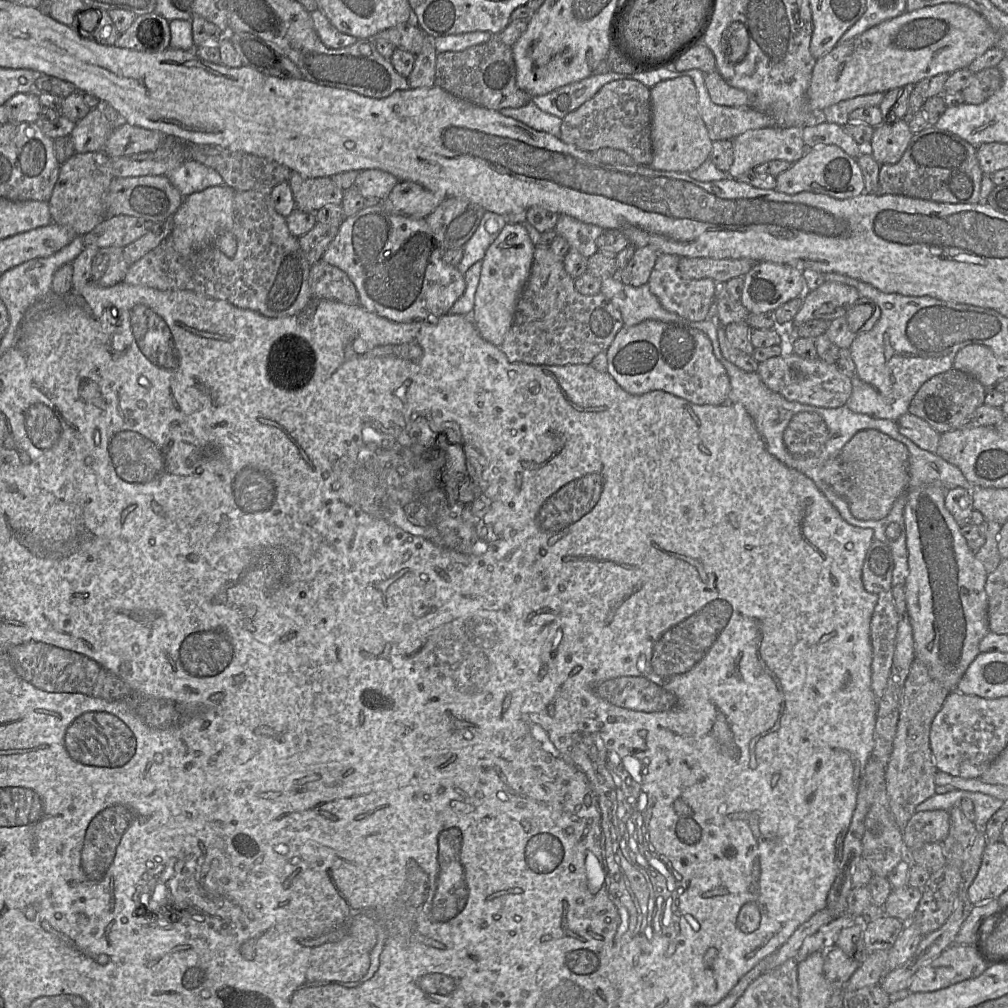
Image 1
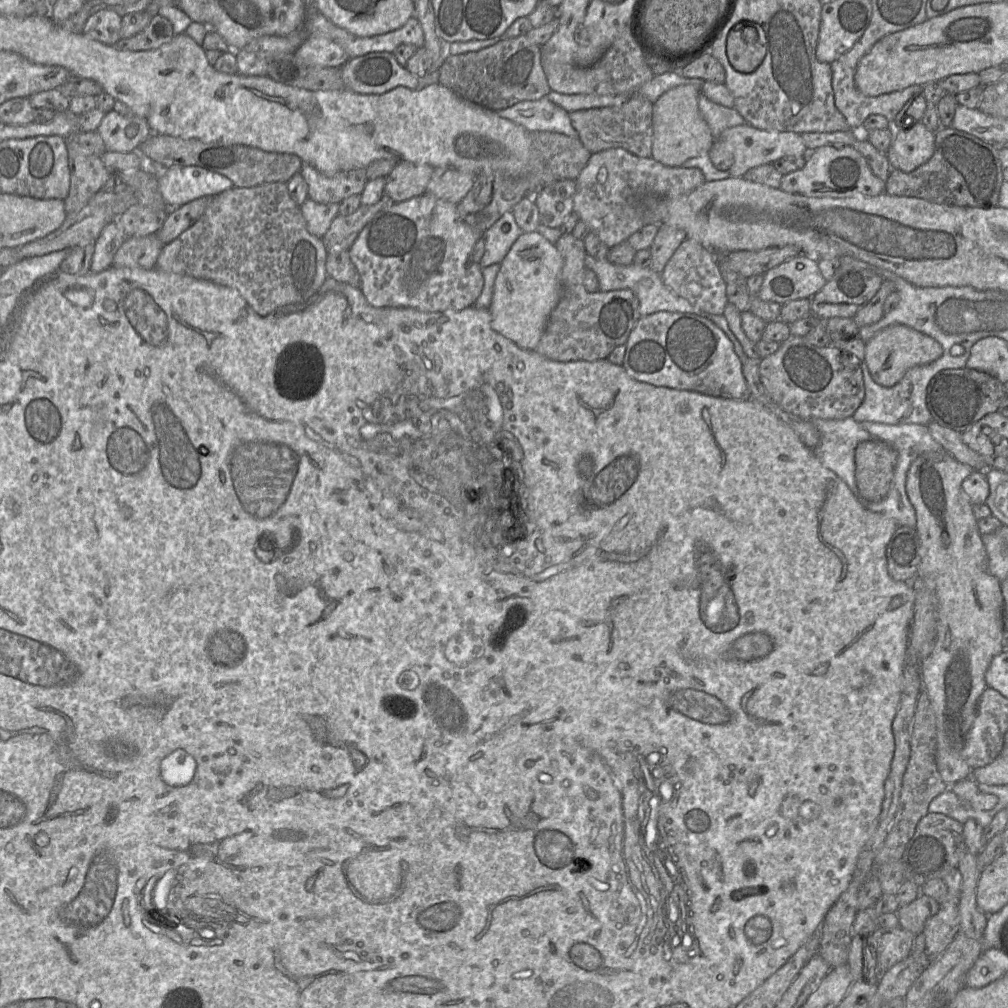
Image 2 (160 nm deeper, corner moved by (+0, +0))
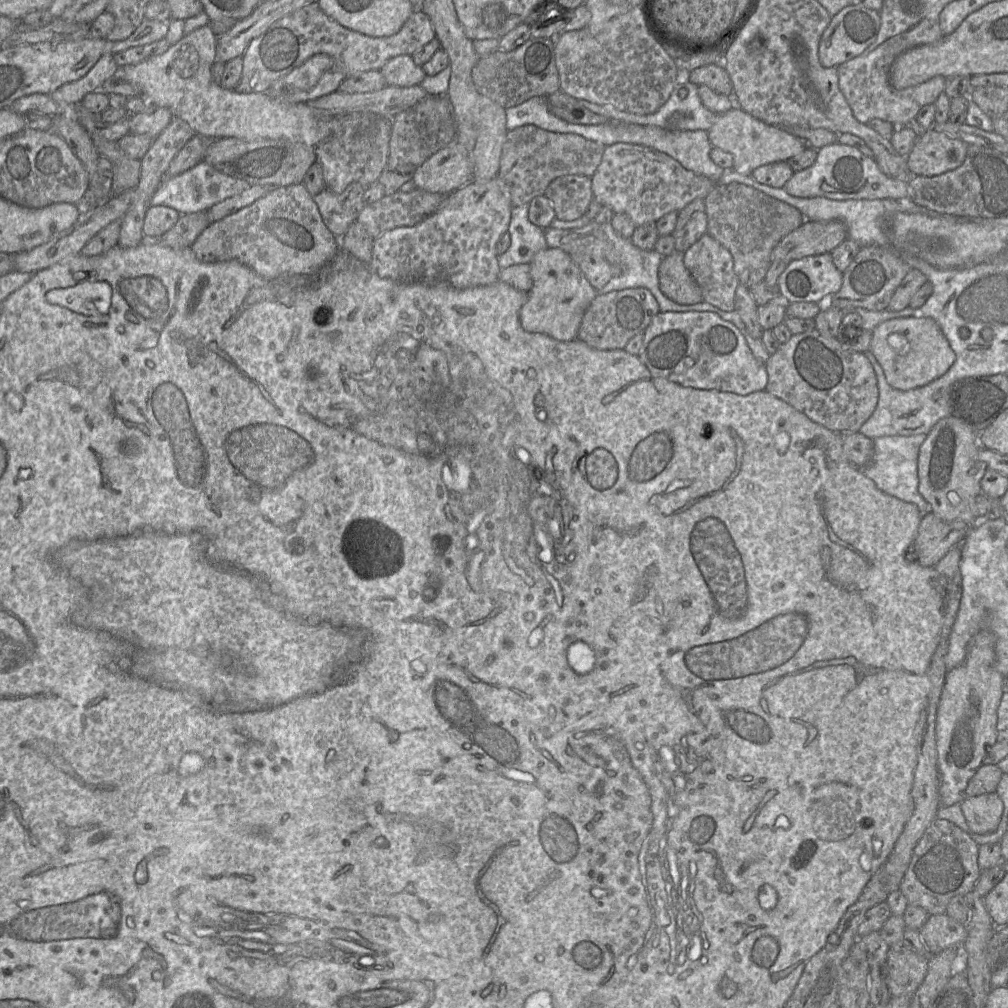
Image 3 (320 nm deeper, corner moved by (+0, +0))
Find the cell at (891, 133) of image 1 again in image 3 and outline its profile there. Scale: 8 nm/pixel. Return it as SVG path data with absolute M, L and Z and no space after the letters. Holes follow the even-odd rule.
M929 128L918 134L907 166L915 176L937 176L962 165L969 144Z

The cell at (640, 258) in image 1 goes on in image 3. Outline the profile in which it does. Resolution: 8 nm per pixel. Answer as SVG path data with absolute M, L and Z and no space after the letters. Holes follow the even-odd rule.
M697 198L679 211L672 236L675 239L675 251L685 252L707 231L705 202Z

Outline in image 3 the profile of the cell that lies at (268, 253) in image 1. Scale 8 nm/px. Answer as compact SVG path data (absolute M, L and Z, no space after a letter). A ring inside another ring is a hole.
M301 184L277 187L250 206L211 223L191 245L196 258L204 263L237 260L266 279L289 274L311 274L338 250L338 238L324 224L313 196Z

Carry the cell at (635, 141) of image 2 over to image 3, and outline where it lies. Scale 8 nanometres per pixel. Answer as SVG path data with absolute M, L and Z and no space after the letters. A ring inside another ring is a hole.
M560 89L546 96L546 100L549 111L568 123L597 125L608 121L607 118L585 108L579 99L566 94Z

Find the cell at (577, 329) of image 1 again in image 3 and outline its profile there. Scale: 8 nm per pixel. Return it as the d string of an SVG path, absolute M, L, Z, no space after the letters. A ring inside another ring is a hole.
M645 288L597 294L583 315L576 339L597 350L624 349L631 338L643 333L658 313L660 308L657 300Z

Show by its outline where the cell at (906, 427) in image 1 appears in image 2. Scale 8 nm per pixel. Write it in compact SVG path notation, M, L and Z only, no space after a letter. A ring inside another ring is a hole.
M935 421L928 423L927 428L933 439L958 462L970 466L974 471L988 470L983 458L962 441L960 433L942 427Z

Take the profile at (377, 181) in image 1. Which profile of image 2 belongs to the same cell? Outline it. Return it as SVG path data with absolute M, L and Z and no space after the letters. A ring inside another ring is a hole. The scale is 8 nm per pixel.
M399 162L386 176L384 198L402 202L425 194L434 171L435 168L427 164Z

